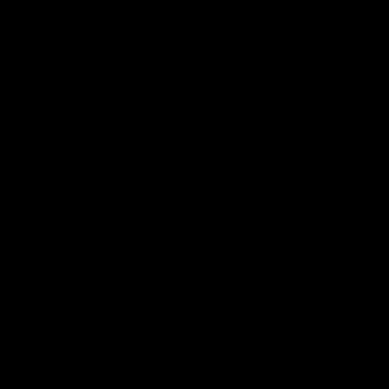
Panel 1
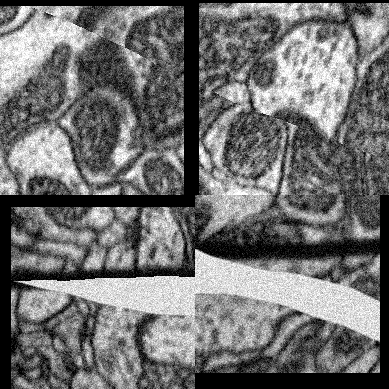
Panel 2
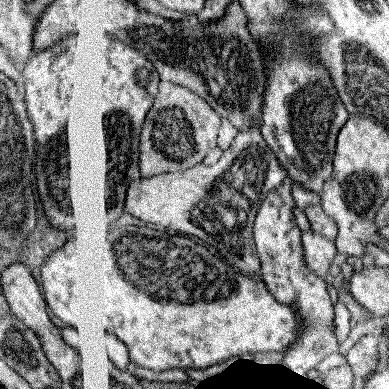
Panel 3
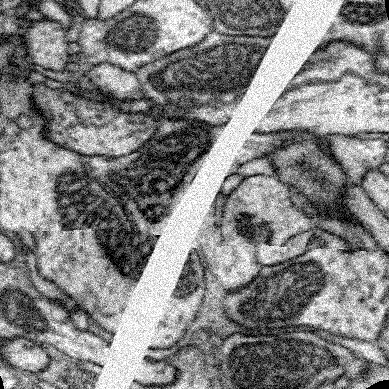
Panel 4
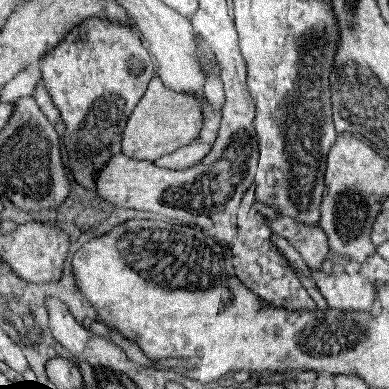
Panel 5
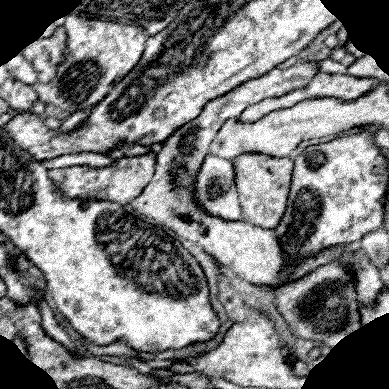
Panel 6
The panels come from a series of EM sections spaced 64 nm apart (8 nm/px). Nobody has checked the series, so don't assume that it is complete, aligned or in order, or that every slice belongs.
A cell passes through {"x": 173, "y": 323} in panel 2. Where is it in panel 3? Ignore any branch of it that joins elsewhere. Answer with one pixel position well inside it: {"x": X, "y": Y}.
{"x": 161, "y": 334}

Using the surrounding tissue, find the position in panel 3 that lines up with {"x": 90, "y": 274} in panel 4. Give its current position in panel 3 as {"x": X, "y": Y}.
{"x": 141, "y": 317}

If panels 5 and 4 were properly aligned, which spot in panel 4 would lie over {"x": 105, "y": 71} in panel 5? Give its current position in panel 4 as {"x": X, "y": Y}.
{"x": 347, "y": 271}

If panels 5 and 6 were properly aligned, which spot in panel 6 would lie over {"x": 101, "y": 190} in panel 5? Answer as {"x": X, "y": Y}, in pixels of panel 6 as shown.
{"x": 253, "y": 271}

